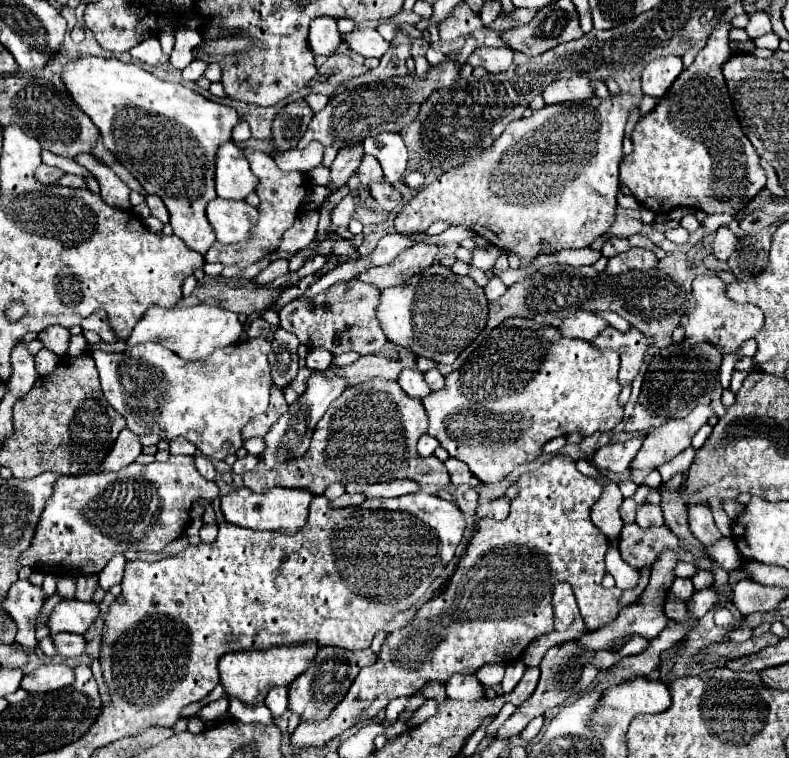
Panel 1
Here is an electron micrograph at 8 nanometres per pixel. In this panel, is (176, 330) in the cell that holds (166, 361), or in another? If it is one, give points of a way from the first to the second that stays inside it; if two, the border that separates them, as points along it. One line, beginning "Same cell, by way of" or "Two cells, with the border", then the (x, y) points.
Two cells, with the border (127, 347), (155, 342), (171, 350), (184, 360), (206, 361), (213, 356), (217, 349), (235, 346), (242, 341)

